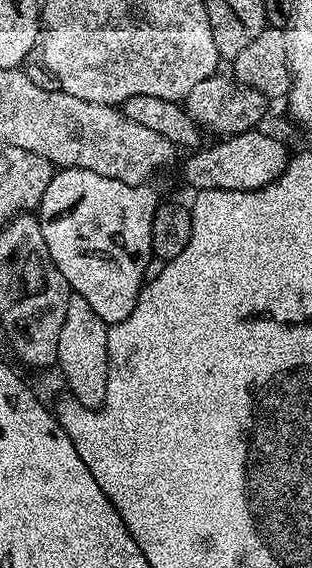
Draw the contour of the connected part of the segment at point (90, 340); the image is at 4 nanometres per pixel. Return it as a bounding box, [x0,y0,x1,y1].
[57,295,109,409]

